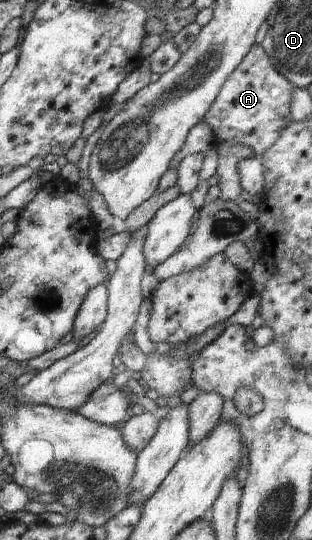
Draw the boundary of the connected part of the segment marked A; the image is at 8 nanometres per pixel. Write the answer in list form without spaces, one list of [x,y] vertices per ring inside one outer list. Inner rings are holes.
[[[255,44],[242,58],[238,68],[226,78],[215,102],[204,118],[214,136],[215,146],[246,146],[251,154],[237,164],[241,188],[250,195],[260,194],[265,187],[262,154],[275,142],[291,122],[289,101],[295,87],[271,66],[263,47]]]

